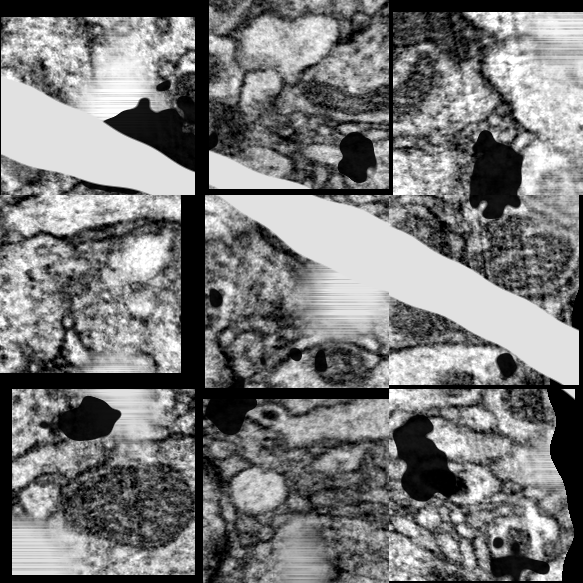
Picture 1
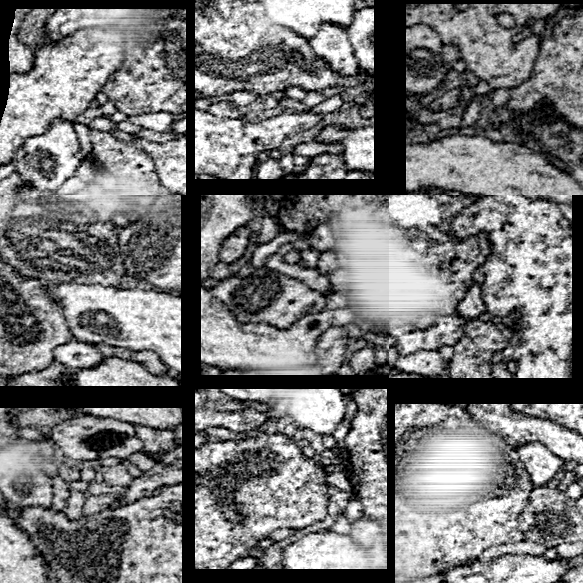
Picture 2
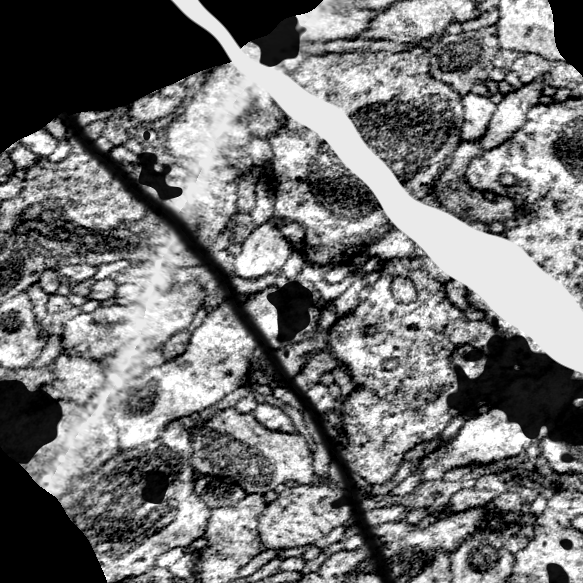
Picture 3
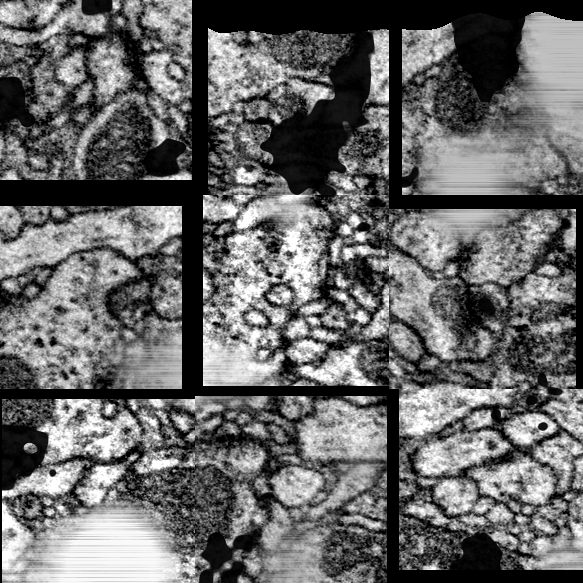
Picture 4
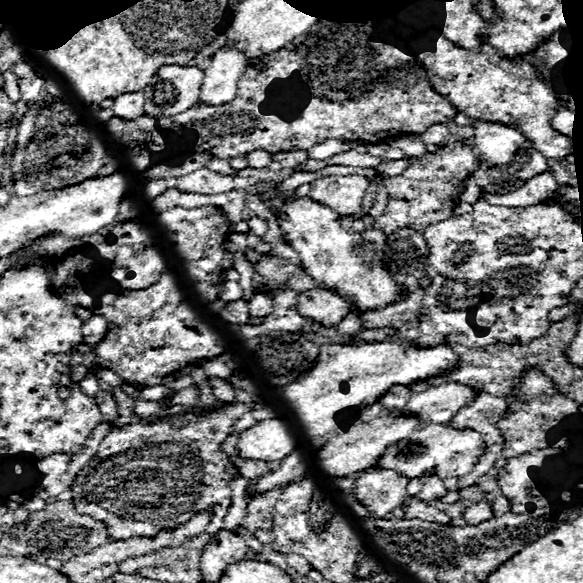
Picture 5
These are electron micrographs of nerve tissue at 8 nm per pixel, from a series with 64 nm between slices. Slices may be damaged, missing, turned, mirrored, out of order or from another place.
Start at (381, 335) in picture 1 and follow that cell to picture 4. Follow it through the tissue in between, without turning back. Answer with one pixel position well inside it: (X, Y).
(438, 310)

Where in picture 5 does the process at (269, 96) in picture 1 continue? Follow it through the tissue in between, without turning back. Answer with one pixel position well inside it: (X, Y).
(228, 66)

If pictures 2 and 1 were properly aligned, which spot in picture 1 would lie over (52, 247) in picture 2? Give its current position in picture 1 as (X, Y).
(525, 265)

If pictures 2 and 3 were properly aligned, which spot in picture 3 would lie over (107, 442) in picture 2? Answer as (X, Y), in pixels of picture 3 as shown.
(105, 323)

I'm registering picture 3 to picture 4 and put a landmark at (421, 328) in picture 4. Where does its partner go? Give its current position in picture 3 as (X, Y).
(269, 435)

